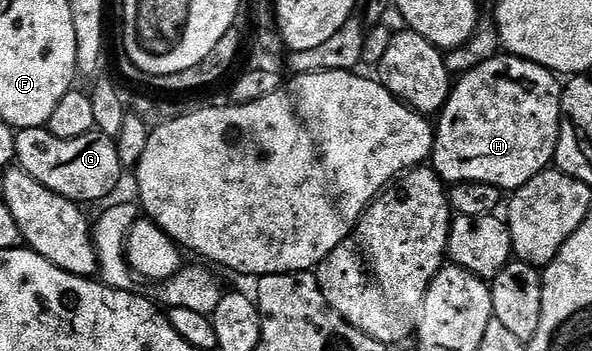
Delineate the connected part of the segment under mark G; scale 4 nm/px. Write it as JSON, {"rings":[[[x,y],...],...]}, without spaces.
{"rings":[[[42,126],[16,130],[16,162],[19,169],[38,180],[38,184],[77,204],[100,202],[110,197],[122,176],[116,139],[98,129],[73,138],[59,138]]]}

